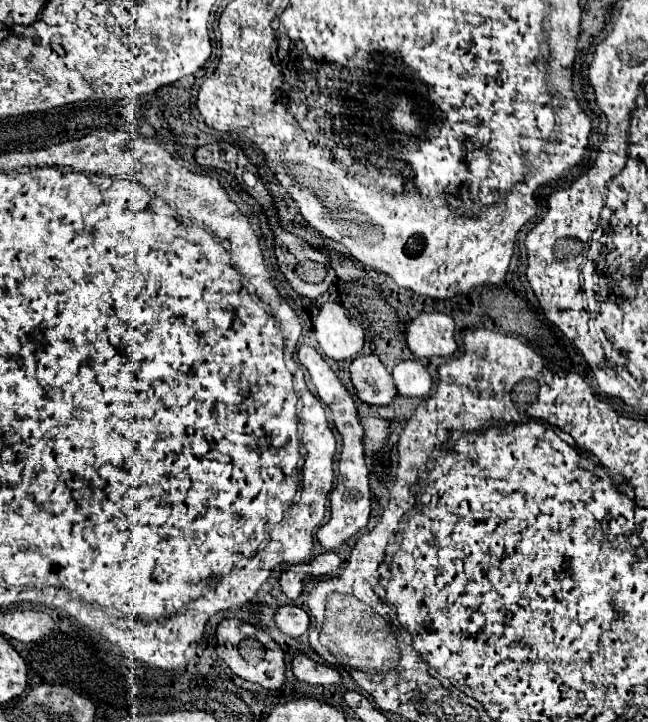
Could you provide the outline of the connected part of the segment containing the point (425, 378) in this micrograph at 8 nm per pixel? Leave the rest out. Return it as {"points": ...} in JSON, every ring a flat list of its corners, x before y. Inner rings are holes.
{"points":[[408,360,408,362,400,362,398,366,394,366,392,370,392,378,396,382,398,394,400,396,428,396,432,390,432,376,428,372,428,368,420,362]]}

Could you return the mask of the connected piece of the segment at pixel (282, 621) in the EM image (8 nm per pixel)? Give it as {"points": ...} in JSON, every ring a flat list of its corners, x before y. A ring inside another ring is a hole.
{"points":[[286,604,286,606,280,606,278,612,276,612,276,626,292,636,292,638,298,638,302,634,308,632,310,628,310,616,296,604]]}

